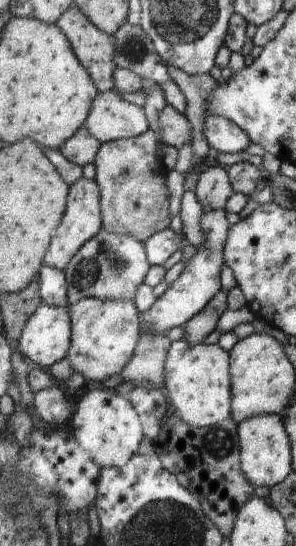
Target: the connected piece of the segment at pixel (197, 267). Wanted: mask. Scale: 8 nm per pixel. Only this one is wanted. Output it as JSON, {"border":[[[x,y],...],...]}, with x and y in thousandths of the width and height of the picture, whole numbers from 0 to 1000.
{"border":[[[693,385],[682,392],[682,429],[689,447],[666,451],[662,465],[622,478],[622,493],[561,533],[520,551],[520,557],[480,581],[480,612],[547,615],[588,597],[622,595],[662,581],[709,551],[747,533],[743,491],[760,482],[760,452],[770,449],[774,425],[784,418],[764,403],[764,385]]]}

